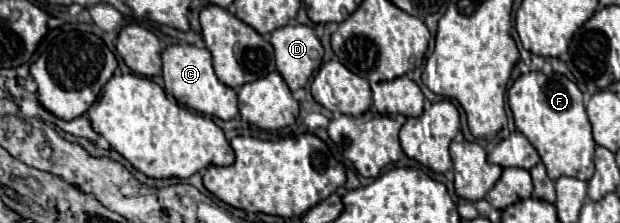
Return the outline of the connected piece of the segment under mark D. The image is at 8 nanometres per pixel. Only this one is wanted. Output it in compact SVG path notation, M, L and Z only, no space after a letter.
M303 24L283 26L271 34L277 72L283 76L291 92L303 88L311 74L321 66L323 46L315 30Z

